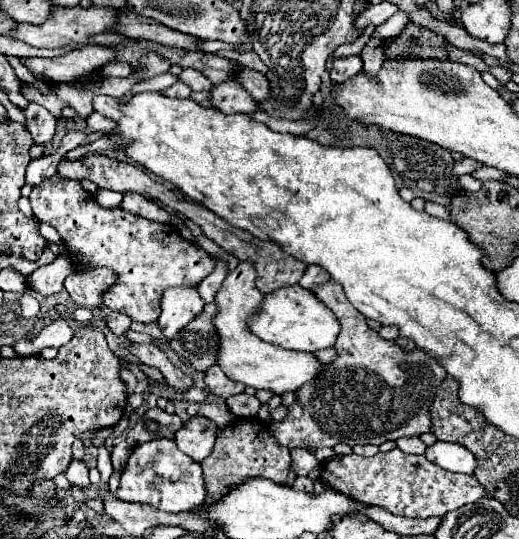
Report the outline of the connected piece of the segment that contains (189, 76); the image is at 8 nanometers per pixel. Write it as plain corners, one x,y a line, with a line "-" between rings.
183,70
179,74
179,80
191,86
191,90
209,90
213,86
209,78
205,78
205,74
201,74
199,70

